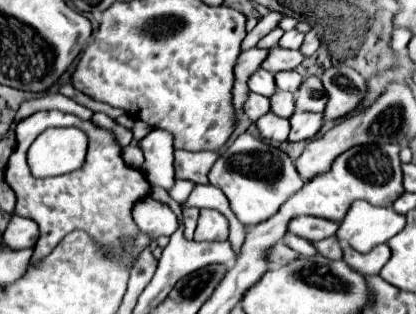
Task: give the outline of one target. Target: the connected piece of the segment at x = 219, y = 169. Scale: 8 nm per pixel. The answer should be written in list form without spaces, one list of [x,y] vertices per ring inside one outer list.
[[[247,132],[237,136],[237,140],[225,150],[225,154],[219,156],[209,172],[209,182],[223,190],[237,220],[247,228],[271,218],[283,206],[283,202],[289,200],[305,184],[295,170],[295,162],[283,150],[269,146]]]

